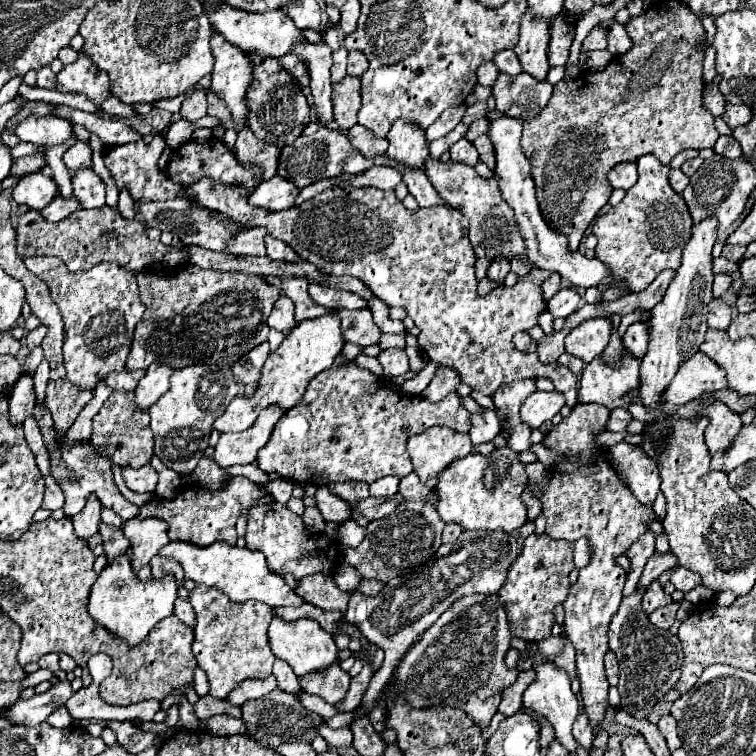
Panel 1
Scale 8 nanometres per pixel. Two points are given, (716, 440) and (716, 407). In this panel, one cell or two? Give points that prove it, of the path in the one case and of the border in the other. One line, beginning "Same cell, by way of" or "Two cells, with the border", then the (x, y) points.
Same cell, by way of (718, 434)

